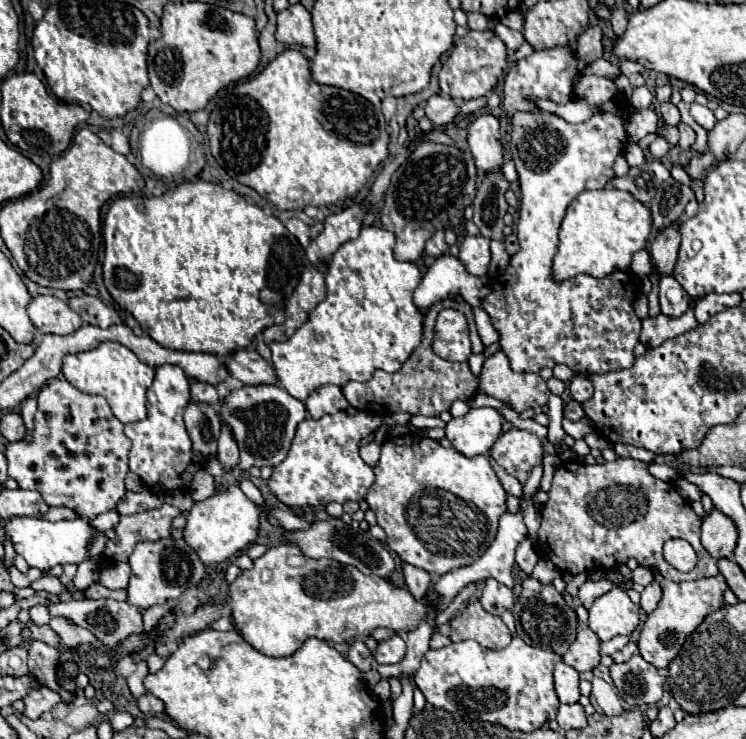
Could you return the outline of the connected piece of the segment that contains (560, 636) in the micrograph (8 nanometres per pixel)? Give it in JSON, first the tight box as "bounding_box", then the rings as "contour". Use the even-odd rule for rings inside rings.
{"bounding_box":[513,577,579,655],"contour":[[[527,577],[521,583],[523,591],[519,601],[513,607],[513,615],[515,615],[515,627],[517,627],[517,635],[531,647],[539,647],[545,651],[553,651],[557,655],[565,655],[569,645],[575,641],[577,637],[577,629],[579,629],[579,619],[577,613],[569,607],[569,603],[565,601],[563,593],[559,593],[555,589],[553,583],[539,583],[533,577]]]}

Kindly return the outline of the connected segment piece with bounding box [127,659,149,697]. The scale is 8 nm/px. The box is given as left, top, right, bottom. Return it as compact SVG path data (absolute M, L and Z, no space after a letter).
M143 659L143 661L139 661L139 663L137 663L137 669L127 677L129 689L131 689L131 693L133 693L135 697L141 697L141 695L145 693L143 679L145 679L145 675L147 675L147 673L149 673L149 671L147 671L147 661Z

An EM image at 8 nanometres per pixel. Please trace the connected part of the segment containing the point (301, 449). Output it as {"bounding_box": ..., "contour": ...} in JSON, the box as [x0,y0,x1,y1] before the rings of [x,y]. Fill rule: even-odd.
{"bounding_box":[269,411,381,509],"contour":[[[339,411],[333,415],[323,415],[321,419],[307,417],[297,425],[287,457],[273,467],[273,475],[269,477],[271,493],[291,509],[315,509],[331,501],[345,503],[365,499],[375,481],[375,473],[361,459],[359,447],[361,441],[373,435],[381,425],[381,417],[367,411]]]}

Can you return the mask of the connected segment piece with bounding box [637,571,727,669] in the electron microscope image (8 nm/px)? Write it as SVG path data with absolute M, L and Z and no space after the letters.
M655 571L655 581L659 581L659 585L661 585L663 597L661 597L657 609L651 615L647 615L647 621L641 629L641 637L639 637L637 645L639 645L641 657L647 659L647 663L661 669L661 667L667 667L677 657L685 639L703 623L703 619L709 613L715 613L725 605L723 591L727 589L727 583L721 575L711 577L711 579L673 583L673 581L663 579L657 571Z

